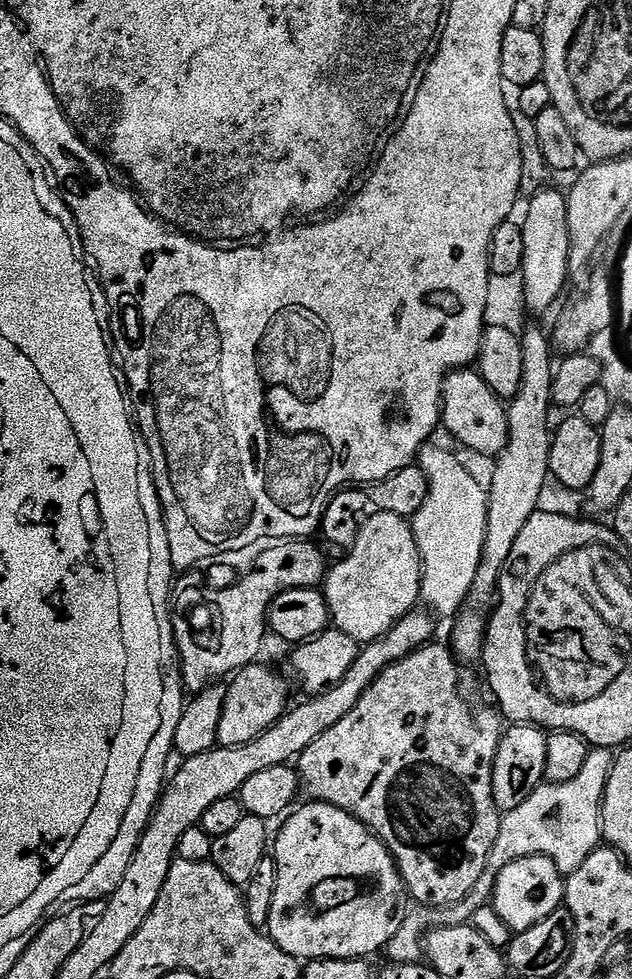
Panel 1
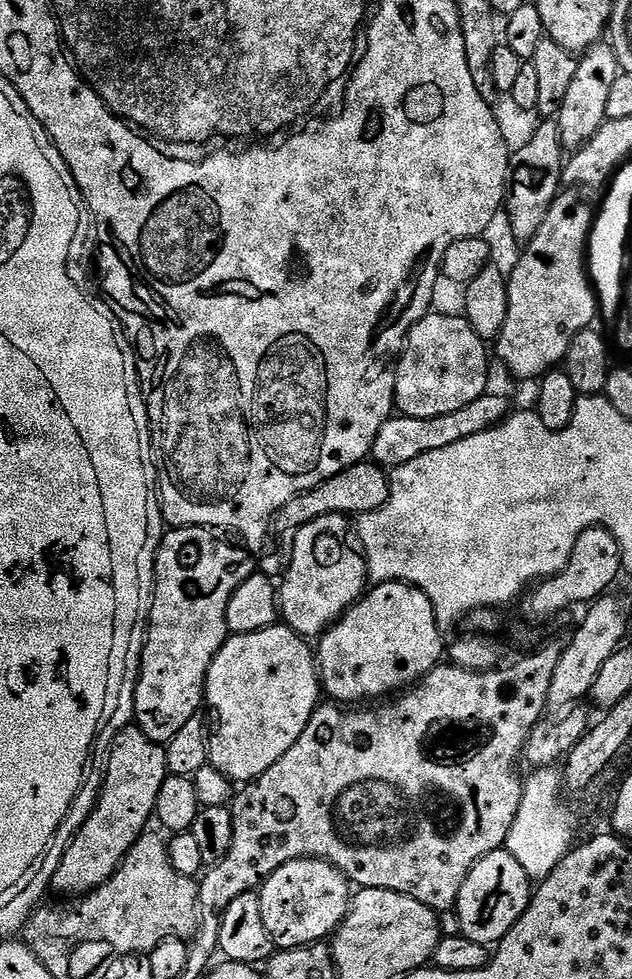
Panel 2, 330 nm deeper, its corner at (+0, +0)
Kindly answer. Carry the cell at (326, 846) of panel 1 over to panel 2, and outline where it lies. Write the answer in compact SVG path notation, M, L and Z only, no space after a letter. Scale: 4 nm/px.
M295 860L286 862L259 889L262 902L262 922L266 922L266 930L270 934L273 945L277 949L301 948L303 944L319 944L327 941L339 928L350 903L350 881L335 866L325 860Z

